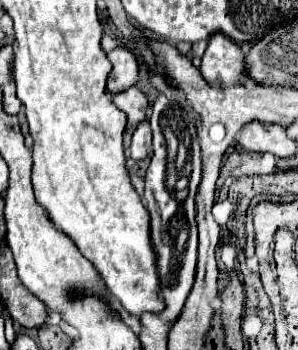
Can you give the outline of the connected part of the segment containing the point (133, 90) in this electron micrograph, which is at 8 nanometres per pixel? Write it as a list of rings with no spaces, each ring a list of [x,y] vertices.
[[[129,87],[127,91],[115,93],[115,95],[111,95],[111,99],[127,115],[127,125],[125,125],[125,133],[123,133],[123,145],[127,149],[135,127],[145,119],[145,109],[149,103],[147,103],[147,97],[137,87]]]

